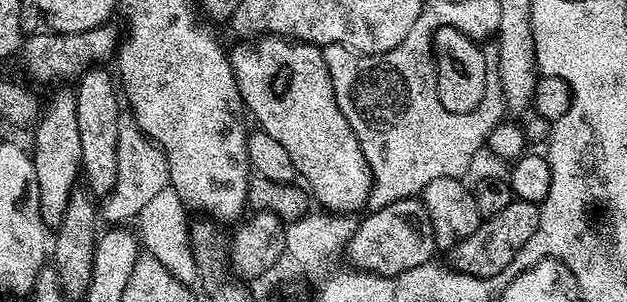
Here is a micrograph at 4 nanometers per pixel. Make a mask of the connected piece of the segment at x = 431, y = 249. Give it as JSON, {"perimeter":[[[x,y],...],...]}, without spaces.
{"perimeter":[[[405,197],[396,203],[388,203],[388,207],[367,212],[367,217],[357,222],[344,246],[345,256],[350,256],[353,268],[394,277],[397,273],[412,271],[412,267],[431,264],[435,260],[436,246],[430,209],[420,202],[418,197]]]}

